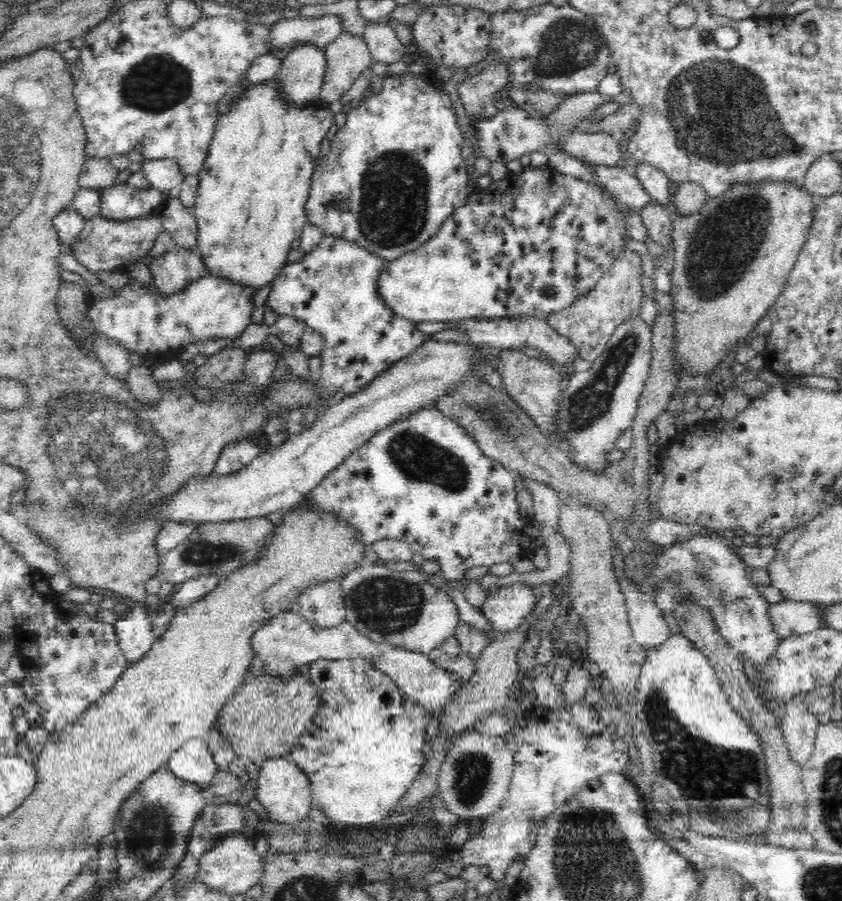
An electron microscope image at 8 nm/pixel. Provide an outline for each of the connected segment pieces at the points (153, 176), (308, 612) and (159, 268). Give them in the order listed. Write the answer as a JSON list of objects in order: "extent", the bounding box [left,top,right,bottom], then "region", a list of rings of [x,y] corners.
[{"extent":[141,158,185,190],"region":[[[175,158],[145,160],[141,170],[149,180],[151,187],[156,190],[179,189],[185,179],[185,174],[180,170]]]},{"extent":[296,578,345,628],"region":[[[341,578],[312,584],[296,600],[296,610],[304,618],[322,628],[332,628],[345,621],[344,591]]]},{"extent":[148,247,209,295],"region":[[[173,247],[163,256],[148,264],[154,277],[155,288],[164,295],[181,292],[189,281],[204,278],[209,273],[198,249]]]}]

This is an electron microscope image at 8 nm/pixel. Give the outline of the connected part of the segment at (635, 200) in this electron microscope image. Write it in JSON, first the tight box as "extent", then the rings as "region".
{"extent":[595,165,652,211],"region":[[[595,165],[595,174],[600,184],[605,186],[625,206],[634,211],[639,211],[652,201],[647,190],[642,186],[635,174],[628,173],[624,168]]]}

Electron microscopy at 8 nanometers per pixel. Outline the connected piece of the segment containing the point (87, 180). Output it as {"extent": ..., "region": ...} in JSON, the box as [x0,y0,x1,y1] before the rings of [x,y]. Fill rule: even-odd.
{"extent":[80,157,118,188],"region":[[[87,157],[80,171],[80,188],[108,188],[115,184],[118,172],[108,158]]]}

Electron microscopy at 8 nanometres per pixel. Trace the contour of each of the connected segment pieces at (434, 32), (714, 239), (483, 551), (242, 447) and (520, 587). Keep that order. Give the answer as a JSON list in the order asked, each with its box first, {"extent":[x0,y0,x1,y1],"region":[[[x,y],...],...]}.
[{"extent":[413,5,496,68],"region":[[[430,5],[426,7],[413,24],[414,44],[420,46],[424,52],[430,55],[434,64],[446,64],[449,68],[470,68],[482,62],[489,55],[491,36],[496,34],[494,13],[486,12],[482,8],[472,8],[467,5]]]},{"extent":[667,183,817,379],"region":[[[738,183],[729,191],[710,197],[697,213],[679,216],[675,214],[673,186],[669,184],[667,205],[673,226],[672,245],[676,249],[674,260],[669,263],[670,296],[674,304],[672,368],[679,379],[698,374],[710,376],[732,350],[758,333],[758,322],[785,292],[784,287],[807,240],[817,199],[800,189],[800,184]]]},{"extent":[294,406,541,580],"region":[[[424,406],[424,408],[413,409],[412,412],[406,412],[404,416],[397,417],[392,424],[380,428],[373,434],[370,440],[364,442],[362,446],[358,446],[350,456],[344,459],[344,462],[328,474],[314,490],[311,490],[305,498],[294,508],[299,512],[311,512],[311,514],[333,514],[338,519],[344,519],[348,523],[348,527],[352,527],[356,541],[362,543],[366,548],[370,548],[375,542],[382,539],[403,540],[410,545],[413,552],[421,554],[425,560],[434,560],[440,564],[440,574],[446,580],[462,580],[464,572],[468,568],[474,566],[490,567],[494,564],[507,562],[514,555],[520,555],[522,550],[522,537],[527,522],[533,526],[535,532],[541,530],[539,523],[534,518],[526,518],[519,515],[518,506],[516,504],[517,492],[514,486],[515,477],[512,472],[504,468],[503,464],[488,458],[478,443],[469,436],[466,431],[453,420],[450,420],[443,412],[440,412],[436,406]]]},{"extent":[213,437,263,473],"region":[[[238,437],[237,440],[229,441],[222,448],[213,473],[235,473],[244,465],[250,464],[261,452],[263,452],[263,448],[255,440]]]},{"extent":[480,582,534,632],"region":[[[515,582],[494,589],[480,609],[492,623],[492,630],[508,632],[524,624],[534,613],[534,595],[530,585]]]}]

